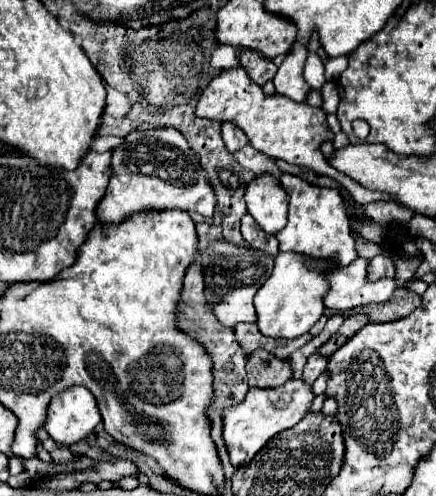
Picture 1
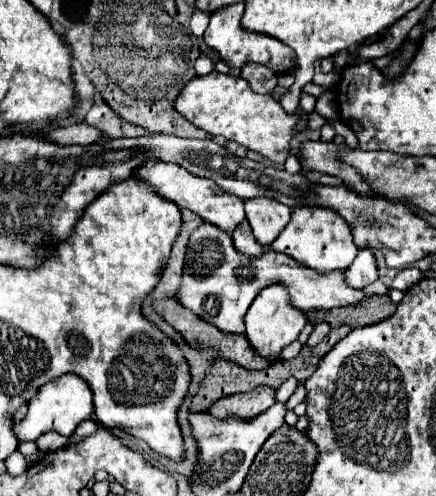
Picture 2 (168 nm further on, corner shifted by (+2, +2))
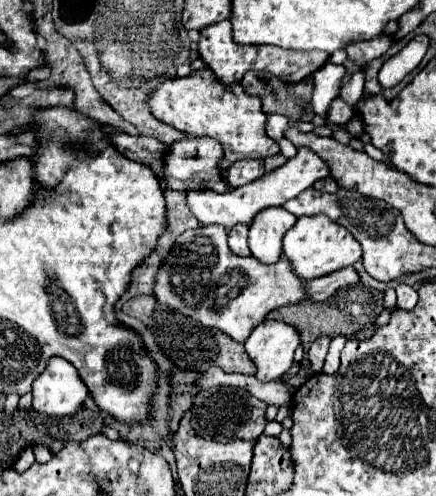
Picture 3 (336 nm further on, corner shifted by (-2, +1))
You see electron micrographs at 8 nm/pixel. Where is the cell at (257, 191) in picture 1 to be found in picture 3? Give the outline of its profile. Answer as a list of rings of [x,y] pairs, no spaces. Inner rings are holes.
[[[266,208],[264,212],[258,212],[248,234],[252,256],[262,264],[278,262],[282,256],[282,238],[294,224],[296,216],[284,208]]]

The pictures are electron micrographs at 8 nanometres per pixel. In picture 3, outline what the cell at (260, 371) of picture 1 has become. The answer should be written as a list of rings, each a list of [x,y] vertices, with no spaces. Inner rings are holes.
[[[216,386],[208,390],[200,390],[194,396],[194,404],[190,408],[192,412],[192,428],[198,436],[204,436],[206,440],[216,442],[230,442],[230,440],[256,440],[266,426],[264,420],[266,404],[260,400],[252,400],[246,390],[234,388],[234,386]]]

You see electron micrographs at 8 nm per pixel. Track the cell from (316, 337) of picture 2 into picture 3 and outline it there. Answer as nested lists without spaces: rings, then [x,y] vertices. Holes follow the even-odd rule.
[[[320,336],[320,340],[314,340],[314,344],[310,346],[308,360],[310,360],[312,372],[316,372],[316,374],[322,372],[322,362],[324,362],[324,356],[328,352],[328,344],[330,344],[330,340],[324,338],[324,336]]]

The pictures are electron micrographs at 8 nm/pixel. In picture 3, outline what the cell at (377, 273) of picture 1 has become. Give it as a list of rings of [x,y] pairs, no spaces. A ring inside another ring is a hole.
[[[348,266],[348,268],[340,270],[340,272],[334,272],[334,274],[328,274],[328,276],[320,276],[320,278],[314,278],[314,280],[308,280],[304,284],[304,290],[306,290],[308,300],[312,300],[312,302],[324,302],[338,288],[350,286],[350,284],[358,284],[358,282],[360,282],[360,278],[358,278],[356,270],[352,266]]]

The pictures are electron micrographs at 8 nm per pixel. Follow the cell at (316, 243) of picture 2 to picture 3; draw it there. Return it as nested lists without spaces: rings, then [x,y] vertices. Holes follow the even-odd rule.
[[[324,214],[316,216],[302,216],[298,222],[286,232],[284,236],[284,256],[292,264],[292,272],[304,280],[314,280],[326,274],[332,274],[336,270],[342,270],[346,266],[356,264],[362,258],[362,248],[358,240],[344,230],[344,226],[336,224]]]

